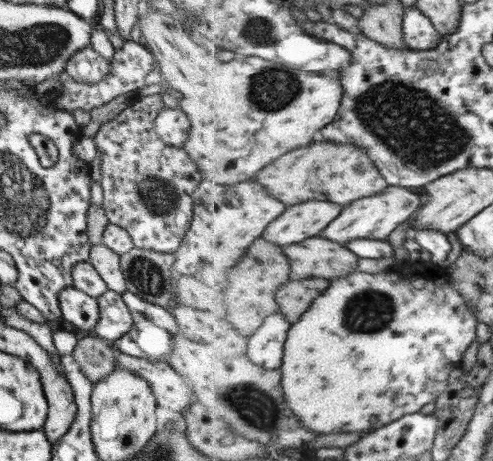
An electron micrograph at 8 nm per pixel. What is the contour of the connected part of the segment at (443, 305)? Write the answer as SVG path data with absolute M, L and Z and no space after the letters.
M356 271L343 278L333 280L329 292L326 291L325 296L315 300L313 308L309 308L309 312L305 312L297 324L292 324L291 330L288 332L288 342L285 345L285 364L280 369L283 374L282 384L285 388L283 390L285 400L287 400L289 408L293 408L293 412L299 418L299 422L303 424L303 428L307 428L309 432L339 434L339 432L374 431L403 418L405 415L419 412L429 402L437 402L439 395L451 386L447 381L449 374L459 367L461 360L463 360L463 354L475 342L475 338L477 338L475 312L473 308L469 308L464 297L452 286L451 281L445 280L445 277L441 279L441 282L438 282L435 277L407 278L404 274L392 272L369 274Z

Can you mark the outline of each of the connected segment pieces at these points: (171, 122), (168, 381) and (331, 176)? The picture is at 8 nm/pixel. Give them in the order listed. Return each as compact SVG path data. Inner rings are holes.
M177 106L175 108L163 107L155 115L153 128L156 135L165 143L180 147L189 135L189 121L185 113Z
M123 353L114 358L114 369L127 370L149 384L156 406L181 412L195 402L191 386L187 386L167 363L135 358Z
M329 142L311 144L281 156L281 160L275 160L269 168L265 168L265 172L261 172L261 176L257 176L257 182L269 188L269 192L273 192L273 196L277 196L283 204L301 204L309 200L351 204L353 200L383 194L390 186L361 148L337 146Z

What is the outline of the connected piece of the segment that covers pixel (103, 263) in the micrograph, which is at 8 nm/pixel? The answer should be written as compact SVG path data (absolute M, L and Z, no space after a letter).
M91 245L88 262L103 279L106 288L121 295L125 290L125 280L120 272L119 255L102 245Z

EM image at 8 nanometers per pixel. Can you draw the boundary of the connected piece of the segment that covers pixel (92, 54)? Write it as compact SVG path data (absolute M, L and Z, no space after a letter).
M90 45L74 52L63 66L63 72L73 80L85 84L93 84L101 80L109 72L110 61L99 56Z

